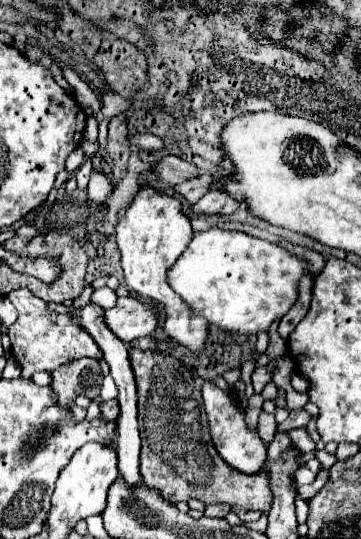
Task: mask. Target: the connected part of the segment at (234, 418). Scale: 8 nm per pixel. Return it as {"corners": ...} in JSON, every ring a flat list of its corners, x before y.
{"corners":[[205,381,203,385,203,403,205,403,205,413,209,419,209,431,213,445,217,453,235,469,243,473,259,473,265,467,265,455,267,447,263,445,261,437,257,431,249,431,245,425,245,413,239,411,237,399,233,395,227,395,223,389,219,389,213,381]]}

